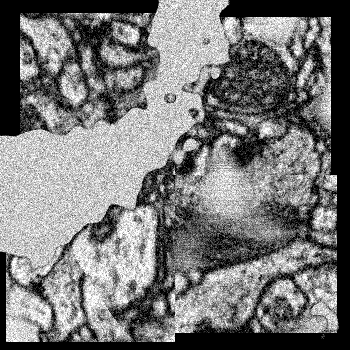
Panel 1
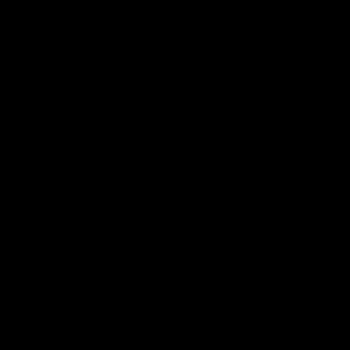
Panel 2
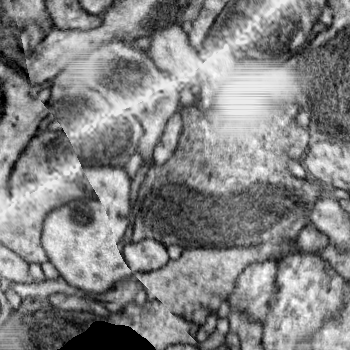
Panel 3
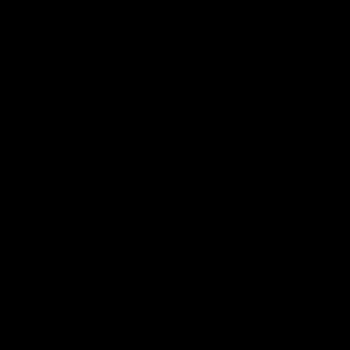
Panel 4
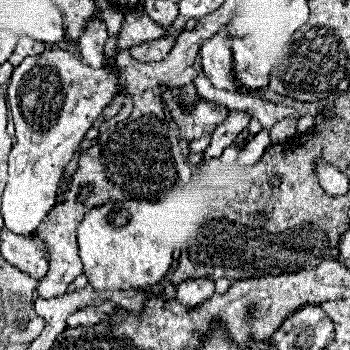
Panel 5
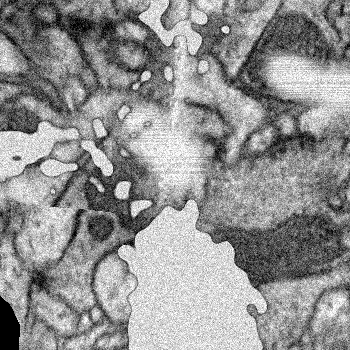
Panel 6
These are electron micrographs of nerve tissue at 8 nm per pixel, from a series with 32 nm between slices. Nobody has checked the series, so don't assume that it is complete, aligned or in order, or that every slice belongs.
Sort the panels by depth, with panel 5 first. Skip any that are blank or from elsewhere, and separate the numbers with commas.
5, 1, 6, 3

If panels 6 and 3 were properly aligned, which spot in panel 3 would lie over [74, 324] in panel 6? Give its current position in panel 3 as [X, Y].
[22, 272]

